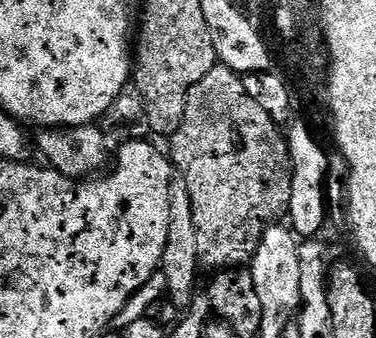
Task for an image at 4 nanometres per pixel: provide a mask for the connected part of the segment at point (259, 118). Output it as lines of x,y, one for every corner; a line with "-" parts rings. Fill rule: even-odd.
217,63
192,86
184,118
168,144
186,163
180,176
191,195
201,263
210,270
249,265
266,229
289,213
293,166
283,129
244,90
243,77

